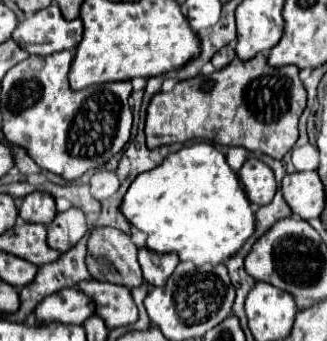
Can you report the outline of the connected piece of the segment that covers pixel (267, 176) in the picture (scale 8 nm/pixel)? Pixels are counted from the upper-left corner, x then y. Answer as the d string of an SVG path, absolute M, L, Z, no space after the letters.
M250 156L244 166L238 170L238 176L242 180L242 186L246 188L246 194L252 204L264 206L270 204L276 192L276 180L274 172L266 164L262 164L258 158Z

